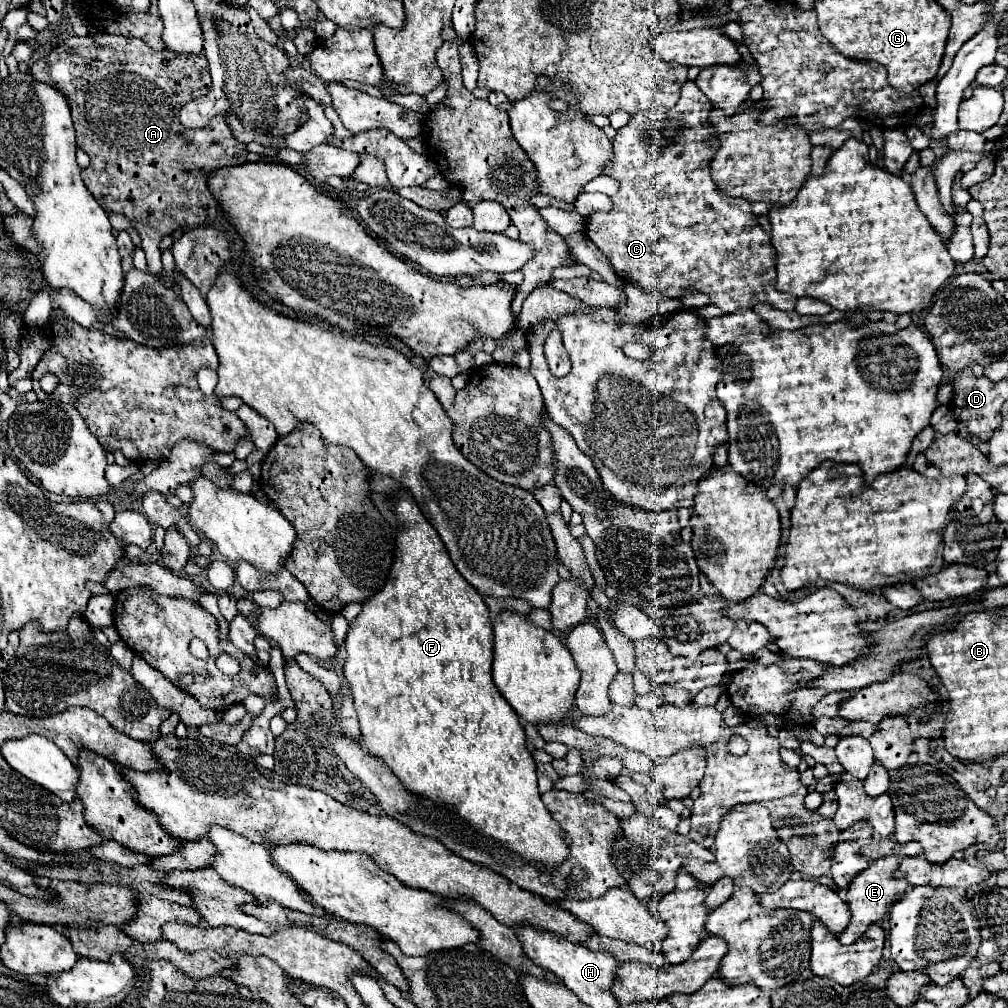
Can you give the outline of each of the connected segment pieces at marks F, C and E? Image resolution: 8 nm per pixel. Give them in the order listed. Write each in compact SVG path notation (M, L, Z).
M401 492L395 498L395 504L397 504L397 508L395 508L397 520L403 524L403 528L399 528L399 532L397 532L399 552L395 554L395 568L391 568L391 576L389 576L387 584L383 586L383 590L377 592L371 600L363 602L363 610L349 624L349 632L347 632L347 638L345 638L347 656L345 656L343 674L345 674L345 678L349 682L349 688L351 688L353 704L355 704L357 716L359 716L363 744L375 758L383 760L391 768L391 772L401 780L405 790L409 790L411 794L429 798L431 802L445 802L445 804L453 806L457 810L457 814L467 824L471 824L483 836L489 836L495 842L509 848L511 852L519 854L527 864L537 864L539 862L545 868L555 868L555 864L559 866L569 856L571 840L559 828L559 824L551 818L549 810L541 802L541 794L539 794L539 788L537 788L535 762L533 762L533 756L525 748L525 732L523 732L523 726L519 722L519 716L511 710L507 700L499 694L497 686L493 684L493 678L491 678L491 662L493 662L493 622L491 622L491 612L485 606L485 602L481 600L481 596L475 592L475 588L471 588L471 584L467 584L467 580L463 580L463 576L459 576L457 568L453 566L453 562L451 562L451 558L447 554L445 544L441 542L441 538L437 534L437 530L427 522L427 518L421 514L419 506L405 492Z
M687 82L683 84L681 88L681 98L677 102L677 106L673 110L653 110L653 112L639 112L635 114L629 124L621 130L617 130L615 138L613 138L613 152L615 152L615 162L607 168L607 176L615 178L621 188L619 192L611 198L613 200L613 210L611 212L597 212L597 214L591 214L587 218L587 224L585 224L585 236L607 256L607 260L611 262L615 274L621 278L621 280L627 280L635 286L641 286L645 292L651 292L651 294L657 294L662 292L662 295L666 298L679 299L685 294L684 290L697 290L697 292L703 292L707 296L711 296L711 302L715 306L719 306L723 312L737 312L741 308L753 308L761 302L767 302L771 304L773 308L779 308L779 310L785 310L785 312L791 312L795 310L795 302L797 298L795 296L789 296L789 294L779 294L779 290L775 288L775 260L773 260L773 246L769 242L769 236L763 232L763 228L759 226L757 222L757 216L751 212L751 204L743 198L731 198L731 196L723 196L715 182L711 180L711 174L709 174L709 160L715 156L715 152L719 150L719 138L717 138L717 132L715 128L709 124L709 112L713 110L713 104L709 102L709 98L697 88L695 82Z
M899 856L879 858L879 860L875 860L875 862L869 864L867 872L861 872L851 882L851 886L847 888L847 894L845 894L845 902L847 902L847 906L849 906L849 910L851 910L853 916L851 916L851 924L845 928L843 936L839 936L839 940L843 944L855 944L855 940L859 940L867 932L867 928L871 924L879 924L891 912L895 900L899 900L899 896L905 894L905 890L909 886L907 880L901 882L899 878L895 878L895 870L899 868L899 864L901 864Z

